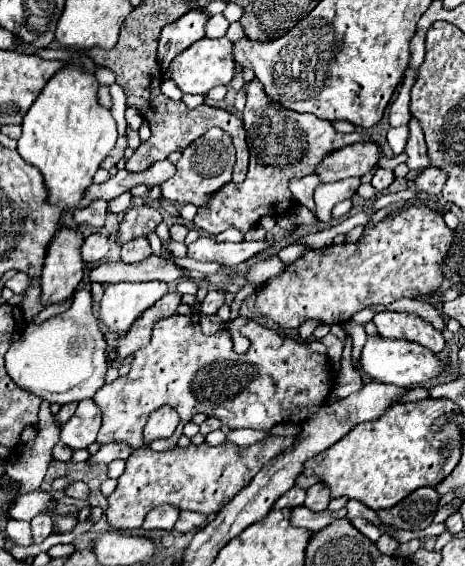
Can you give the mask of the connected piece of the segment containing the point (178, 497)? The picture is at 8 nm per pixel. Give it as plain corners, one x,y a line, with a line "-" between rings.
268,436
264,442
248,448
240,448
232,442
224,442
222,446
210,446
206,442
200,446
190,444
188,448
174,446
164,452
136,448
130,454
130,466
126,466
124,474
118,478
118,488
108,496
106,518
114,528
132,530
140,528
146,514
162,504
170,504
180,510
216,514
256,476
266,462
286,450
292,442
294,438

